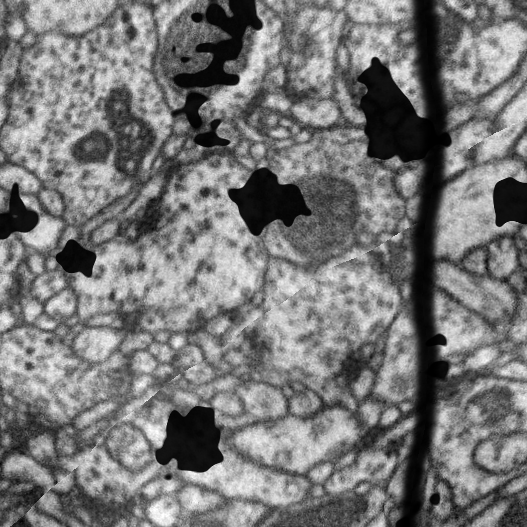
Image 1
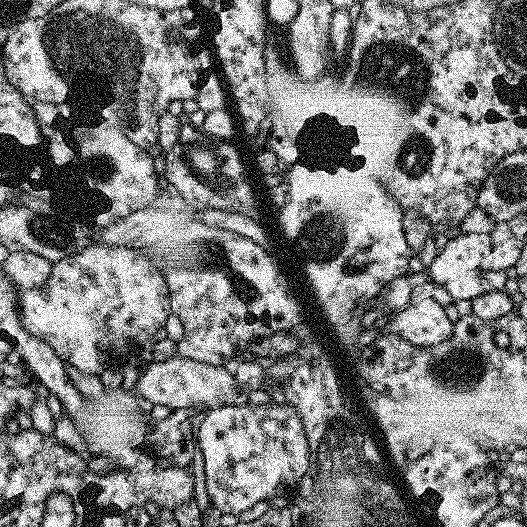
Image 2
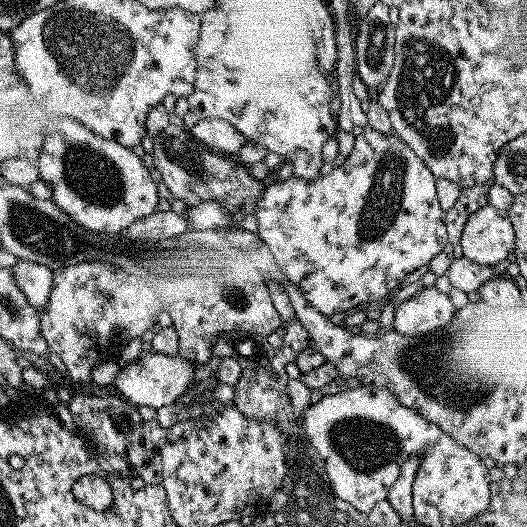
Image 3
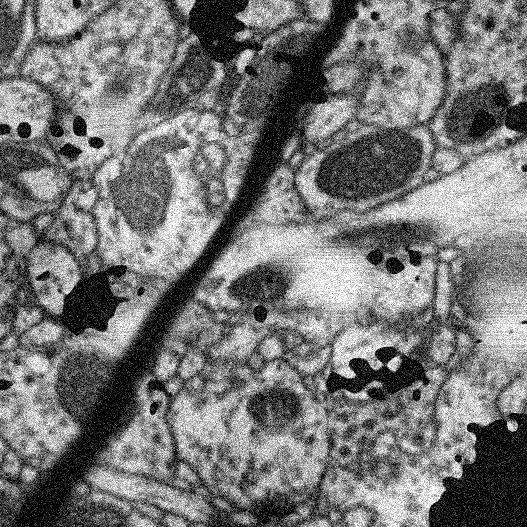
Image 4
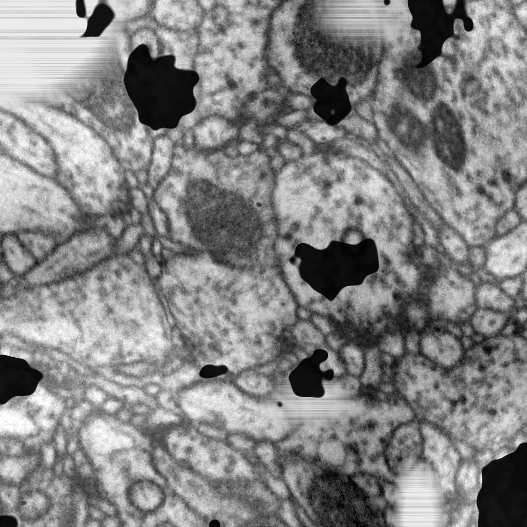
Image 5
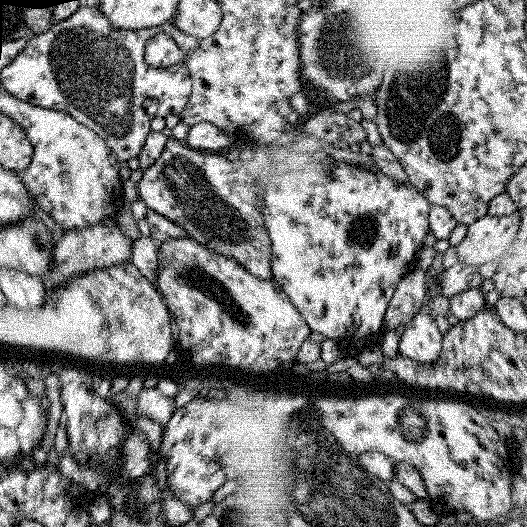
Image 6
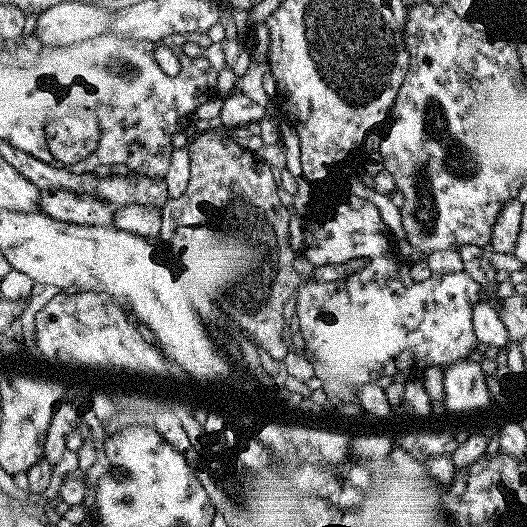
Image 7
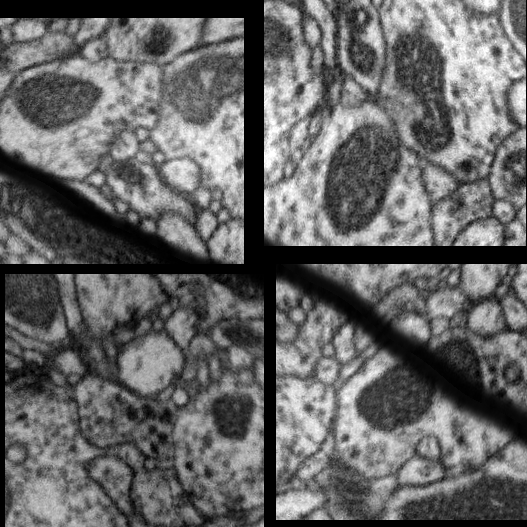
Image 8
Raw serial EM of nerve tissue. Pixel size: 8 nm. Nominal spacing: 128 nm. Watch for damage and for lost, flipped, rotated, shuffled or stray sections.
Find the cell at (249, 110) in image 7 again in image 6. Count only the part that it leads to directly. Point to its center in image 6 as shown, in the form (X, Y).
(203, 136)

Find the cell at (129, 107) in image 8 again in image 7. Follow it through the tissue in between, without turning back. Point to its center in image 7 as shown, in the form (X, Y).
(140, 113)

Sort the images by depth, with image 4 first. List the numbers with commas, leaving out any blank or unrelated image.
4, 8, 3, 2, 6, 5, 1, 7

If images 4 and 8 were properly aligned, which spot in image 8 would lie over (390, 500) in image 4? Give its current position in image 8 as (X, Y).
(117, 501)

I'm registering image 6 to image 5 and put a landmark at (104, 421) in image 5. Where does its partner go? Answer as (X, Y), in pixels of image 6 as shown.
(98, 426)

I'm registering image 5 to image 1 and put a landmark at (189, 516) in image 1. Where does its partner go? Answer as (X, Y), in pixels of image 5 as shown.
(360, 504)

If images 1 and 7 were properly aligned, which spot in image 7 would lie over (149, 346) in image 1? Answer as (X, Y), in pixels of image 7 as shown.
(402, 381)

